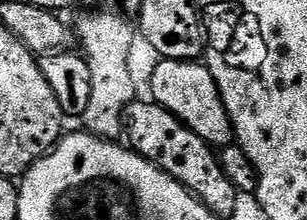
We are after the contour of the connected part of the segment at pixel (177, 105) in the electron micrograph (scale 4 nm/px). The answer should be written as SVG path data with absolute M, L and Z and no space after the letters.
M171 58L159 61L159 66L150 74L150 90L153 101L172 112L196 136L200 136L208 145L221 148L235 141L234 125L222 97L218 91L212 72L201 61L177 62Z

